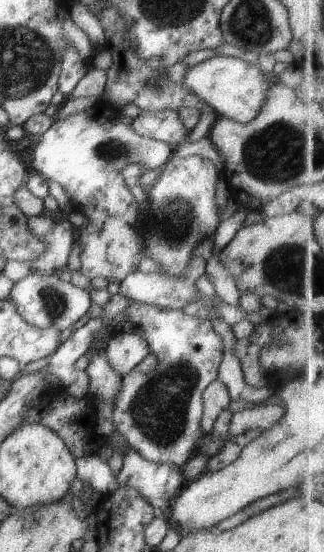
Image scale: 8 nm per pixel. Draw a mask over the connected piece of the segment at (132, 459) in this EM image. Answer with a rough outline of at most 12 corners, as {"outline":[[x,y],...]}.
{"outline":[[131,448],[117,480],[166,513],[187,484],[182,467]]}

